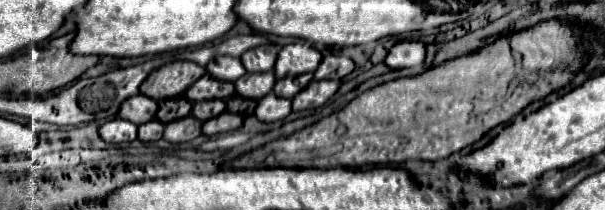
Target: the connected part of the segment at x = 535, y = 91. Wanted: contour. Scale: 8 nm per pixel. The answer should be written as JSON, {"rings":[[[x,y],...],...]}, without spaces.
{"rings":[[[548,20],[538,26],[500,38],[492,46],[482,48],[470,56],[462,56],[444,62],[414,78],[400,78],[394,82],[380,84],[358,98],[354,98],[344,110],[322,118],[320,122],[276,142],[270,142],[238,160],[232,160],[230,168],[338,168],[338,166],[362,166],[362,164],[388,164],[404,160],[442,160],[450,154],[474,144],[484,136],[486,130],[508,122],[526,108],[532,100],[548,96],[562,88],[584,64],[582,54],[576,50],[578,34],[566,20]]]}

